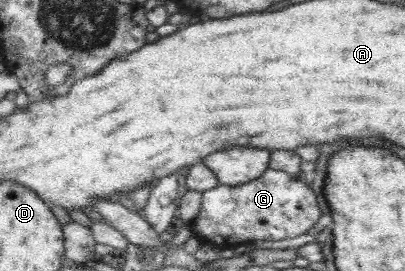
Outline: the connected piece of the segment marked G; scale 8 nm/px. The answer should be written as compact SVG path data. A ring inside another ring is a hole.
M268 168L260 177L244 185L218 184L202 194L200 213L191 224L195 235L200 236L211 246L219 247L228 254L231 249L252 241L280 241L309 233L309 229L320 219L321 211L311 185L292 177L289 173Z

